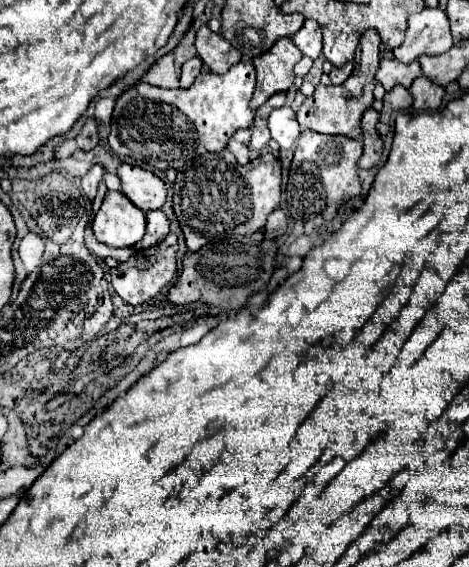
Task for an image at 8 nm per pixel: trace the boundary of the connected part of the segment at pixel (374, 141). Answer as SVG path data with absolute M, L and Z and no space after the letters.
M374 108L366 110L362 116L362 142L364 142L364 154L358 160L360 168L372 168L382 158L382 140L376 130L378 124L378 112Z

